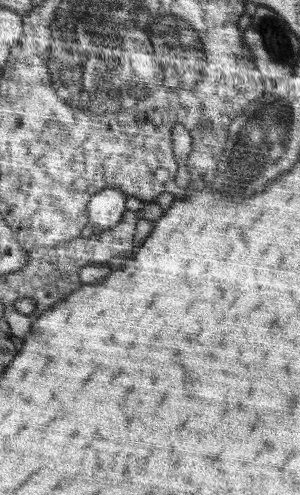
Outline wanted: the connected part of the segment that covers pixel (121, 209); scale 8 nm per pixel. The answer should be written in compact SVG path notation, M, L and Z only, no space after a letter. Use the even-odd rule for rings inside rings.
M119 188L101 190L89 204L89 219L91 224L100 226L100 230L114 229L124 216L127 197Z

